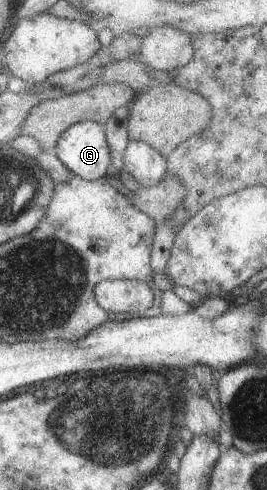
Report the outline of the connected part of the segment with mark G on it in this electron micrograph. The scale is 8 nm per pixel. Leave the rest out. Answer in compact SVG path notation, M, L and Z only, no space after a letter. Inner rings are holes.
M82 121L68 128L54 152L74 174L87 181L109 176L113 164L105 127L96 121Z

